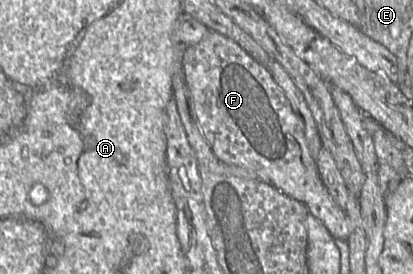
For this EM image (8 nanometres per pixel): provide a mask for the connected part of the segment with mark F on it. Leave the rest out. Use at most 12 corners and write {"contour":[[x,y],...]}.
{"contour":[[210,30],[185,48],[221,163],[351,231],[268,68]]}

